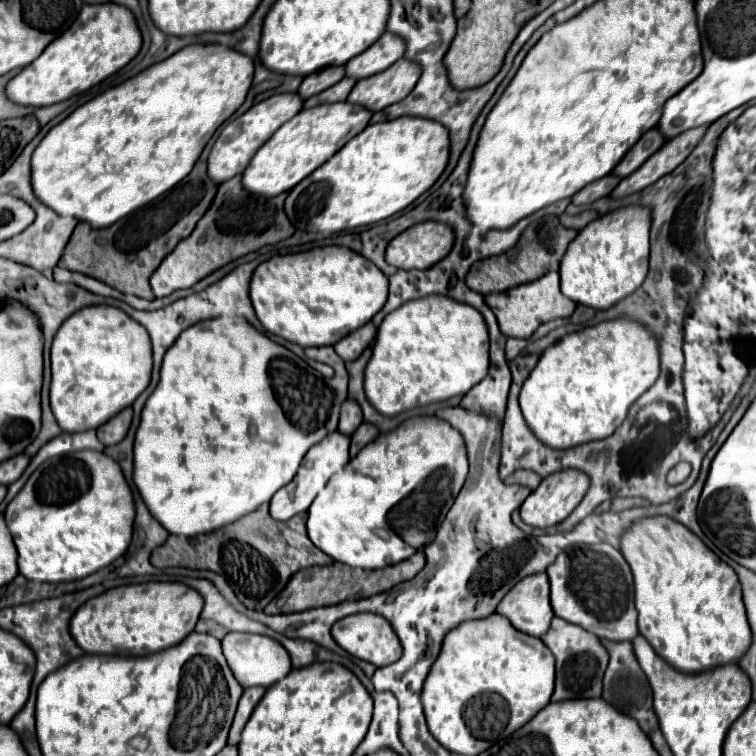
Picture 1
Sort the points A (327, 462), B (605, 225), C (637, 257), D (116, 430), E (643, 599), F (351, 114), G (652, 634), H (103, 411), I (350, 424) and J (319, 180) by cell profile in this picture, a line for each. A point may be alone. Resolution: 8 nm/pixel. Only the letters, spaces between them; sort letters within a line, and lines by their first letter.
A
B C
D
E G
F
H
I
J

